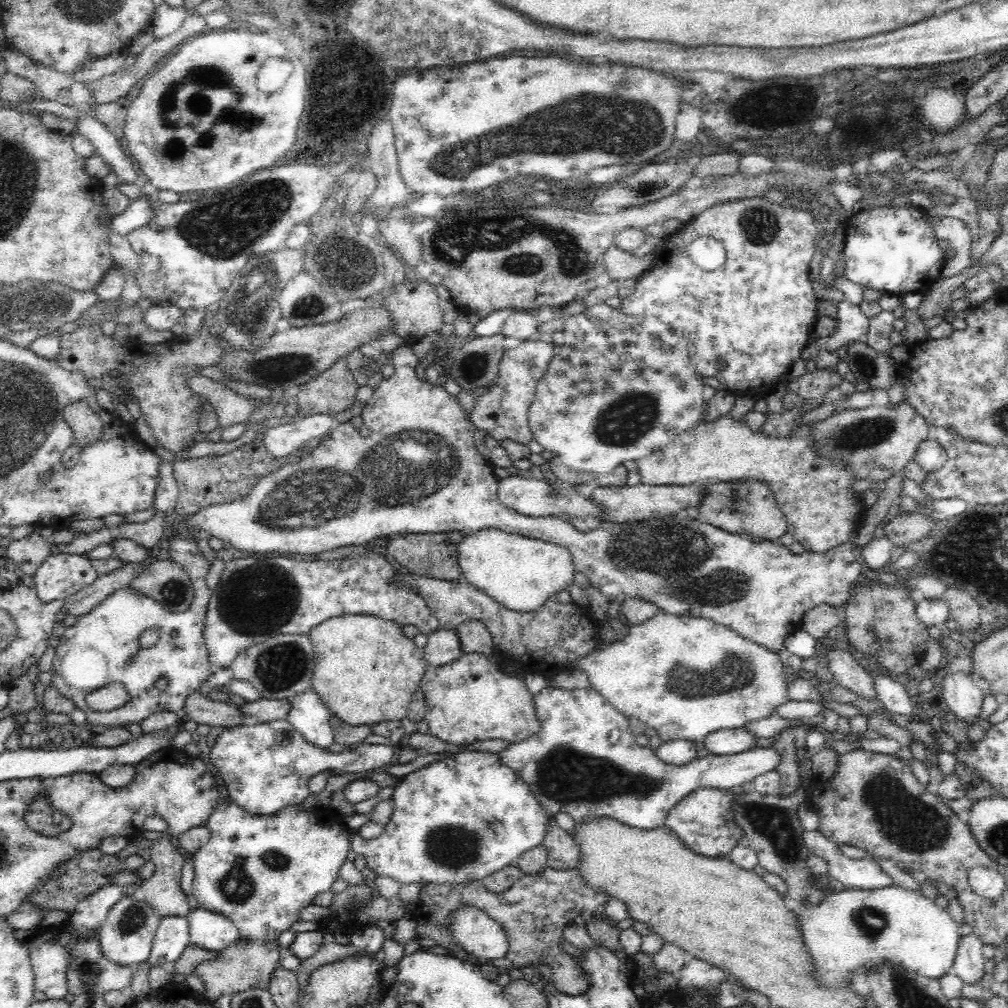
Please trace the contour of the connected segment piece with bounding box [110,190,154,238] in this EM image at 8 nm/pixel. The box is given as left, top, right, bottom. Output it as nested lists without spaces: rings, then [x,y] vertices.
[[[145,190],[141,196],[130,201],[128,208],[123,213],[112,216],[110,227],[116,235],[126,238],[128,234],[154,218],[154,207],[148,203],[144,195]]]

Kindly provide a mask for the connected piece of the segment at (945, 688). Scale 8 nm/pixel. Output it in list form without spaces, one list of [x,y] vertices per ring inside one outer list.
[[[963,671],[946,672],[941,686],[942,700],[940,704],[944,708],[948,708],[956,719],[964,722],[964,725],[974,725],[981,714],[982,700],[984,700],[985,694],[974,683],[972,674],[964,673]]]

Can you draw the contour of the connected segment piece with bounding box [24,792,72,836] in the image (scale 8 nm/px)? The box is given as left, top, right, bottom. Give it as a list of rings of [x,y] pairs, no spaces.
[[[40,794],[28,804],[28,810],[24,812],[24,823],[32,831],[46,836],[56,836],[67,831],[71,827],[72,821],[51,806],[49,798],[45,794]]]

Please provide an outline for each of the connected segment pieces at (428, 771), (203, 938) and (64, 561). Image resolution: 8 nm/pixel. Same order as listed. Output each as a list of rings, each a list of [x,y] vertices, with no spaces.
[[[465,749],[430,763],[402,777],[391,798],[393,815],[380,836],[364,840],[357,830],[347,830],[351,834],[351,849],[366,858],[366,867],[378,876],[389,876],[402,884],[480,881],[501,868],[513,865],[527,850],[542,845],[548,832],[548,814],[520,776],[499,761],[499,753]]]
[[[199,906],[186,916],[190,942],[208,951],[221,951],[240,938],[236,925],[220,913],[204,910]]]
[[[58,553],[50,555],[36,570],[34,582],[36,598],[43,604],[74,596],[98,579],[96,569],[84,555]]]

